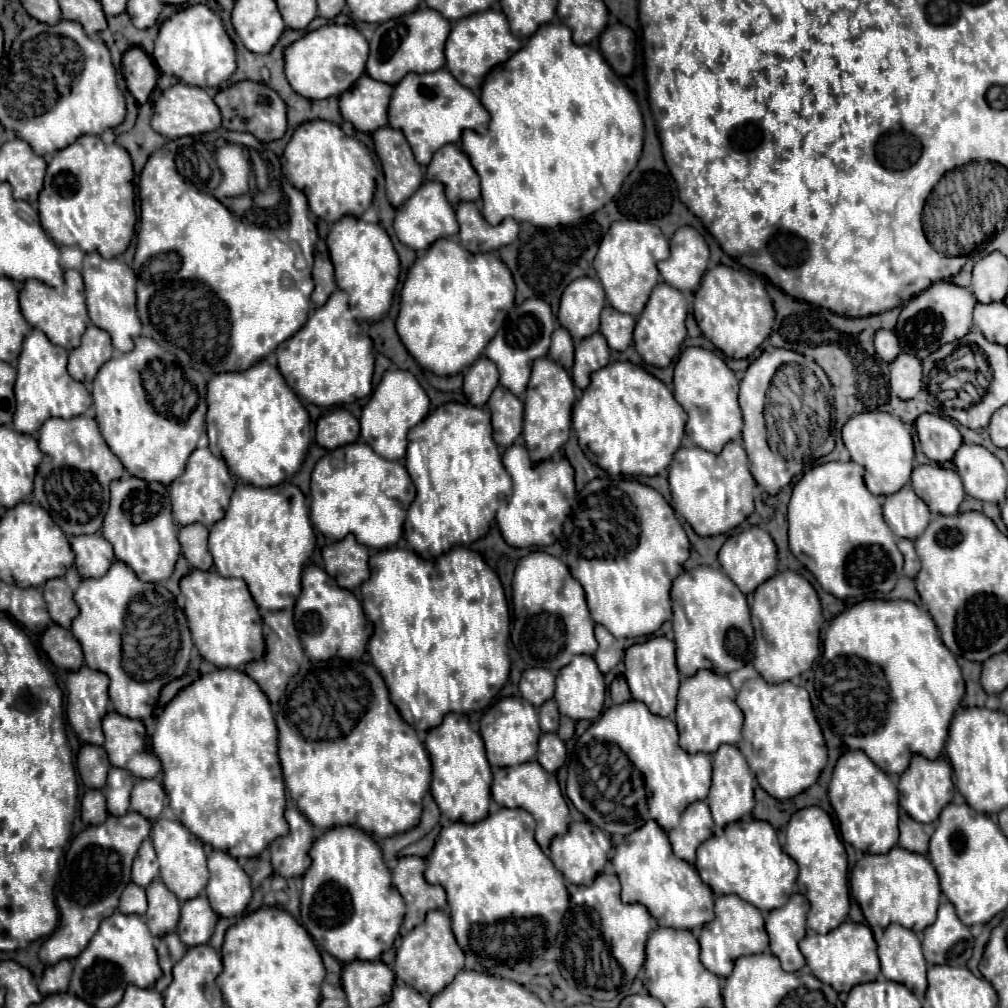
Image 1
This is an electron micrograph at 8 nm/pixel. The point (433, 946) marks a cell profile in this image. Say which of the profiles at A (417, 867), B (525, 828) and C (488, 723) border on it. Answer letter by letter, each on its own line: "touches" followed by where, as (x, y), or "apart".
A: touches (424, 919)
B: touches (453, 935)
C: apart

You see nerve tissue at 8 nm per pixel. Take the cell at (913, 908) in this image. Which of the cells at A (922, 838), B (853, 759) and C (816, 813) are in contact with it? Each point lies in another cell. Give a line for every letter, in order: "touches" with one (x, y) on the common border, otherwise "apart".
A: touches (910, 851)
B: touches (879, 853)
C: touches (848, 886)

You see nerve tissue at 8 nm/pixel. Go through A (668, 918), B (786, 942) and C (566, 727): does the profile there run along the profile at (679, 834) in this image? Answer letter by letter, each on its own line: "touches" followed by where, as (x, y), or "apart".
A: touches (674, 853)
B: apart
C: apart

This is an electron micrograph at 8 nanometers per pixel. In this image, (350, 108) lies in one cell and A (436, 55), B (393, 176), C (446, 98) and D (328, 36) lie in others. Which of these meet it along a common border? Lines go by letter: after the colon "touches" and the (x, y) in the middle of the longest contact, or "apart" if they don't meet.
A: touches (378, 80)
B: touches (380, 127)
C: touches (388, 106)
D: touches (353, 84)

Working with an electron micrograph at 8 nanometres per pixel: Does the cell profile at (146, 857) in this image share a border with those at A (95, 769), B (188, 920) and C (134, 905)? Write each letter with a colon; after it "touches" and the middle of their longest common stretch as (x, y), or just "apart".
A: apart
B: apart
C: touches (137, 884)

